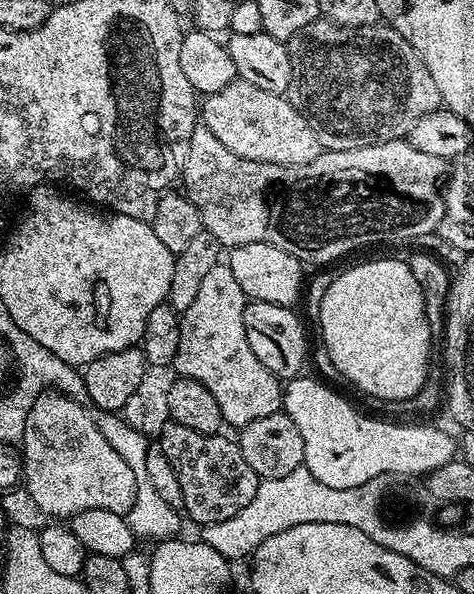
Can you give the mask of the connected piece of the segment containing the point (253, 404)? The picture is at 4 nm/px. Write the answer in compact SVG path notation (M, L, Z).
M221 262L214 266L214 270L206 273L206 279L200 283L198 294L194 297L194 303L190 310L186 310L180 316L181 341L178 343L174 368L181 377L196 379L210 390L218 402L224 424L233 424L236 430L245 428L254 418L266 418L266 414L274 414L282 408L282 384L276 375L250 350L250 342L246 342L246 322L244 321L244 306L246 297L242 286L238 286L234 274L230 271L227 262Z

